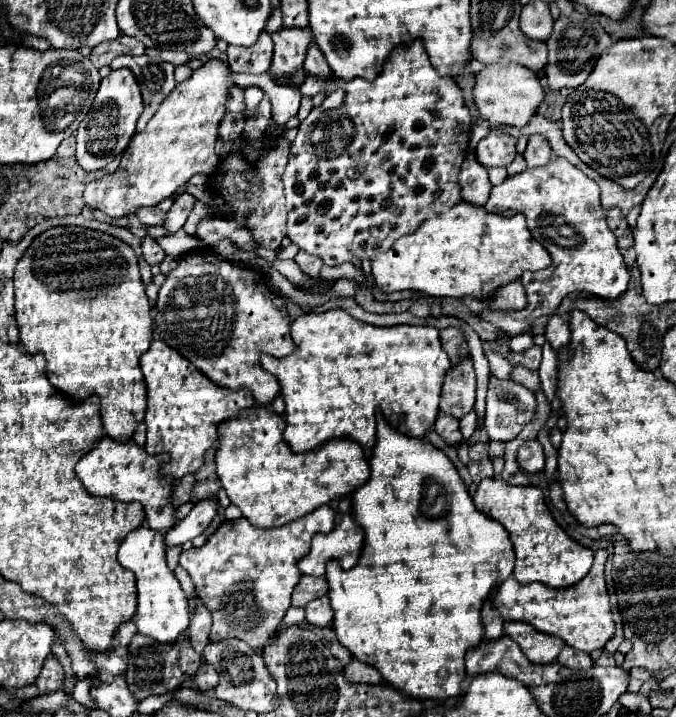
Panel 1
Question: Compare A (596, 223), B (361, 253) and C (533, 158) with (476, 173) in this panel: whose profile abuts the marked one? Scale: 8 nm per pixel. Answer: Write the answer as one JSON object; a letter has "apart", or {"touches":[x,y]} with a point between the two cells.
{"A":{"touches":[488,197]},"B":{"touches":[459,174]},"C":"apart"}

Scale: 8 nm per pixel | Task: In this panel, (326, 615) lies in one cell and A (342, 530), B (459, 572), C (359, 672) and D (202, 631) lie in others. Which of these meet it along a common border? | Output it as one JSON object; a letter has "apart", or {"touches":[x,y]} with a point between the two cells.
{"A":"apart","B":{"touches":[331,609]},"C":"apart","D":"apart"}

